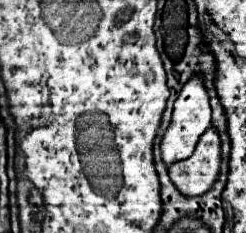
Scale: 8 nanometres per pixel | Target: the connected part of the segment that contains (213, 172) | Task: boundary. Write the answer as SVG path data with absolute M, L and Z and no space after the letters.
M209 128L199 140L195 154L187 158L187 162L171 166L169 178L183 196L201 196L213 186L215 176L219 174L219 150L219 136L213 128Z

